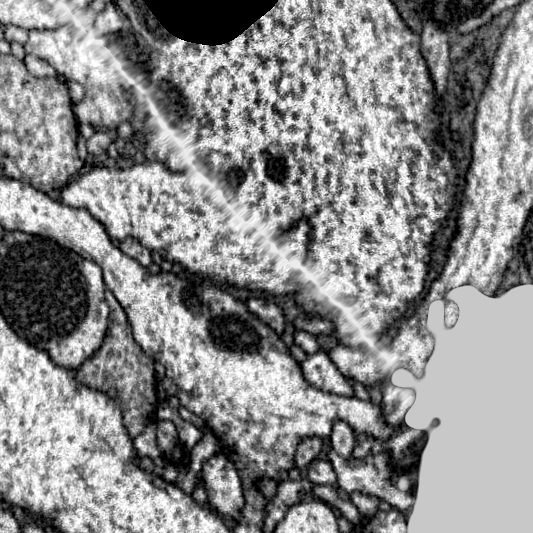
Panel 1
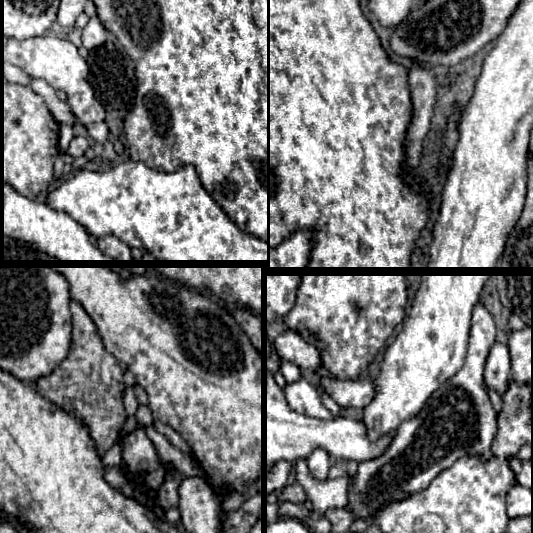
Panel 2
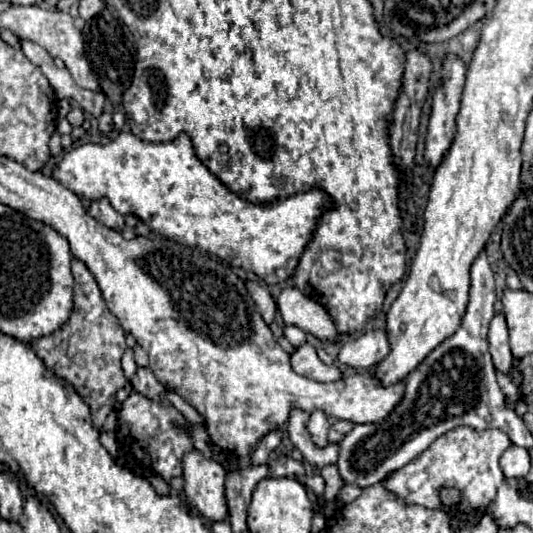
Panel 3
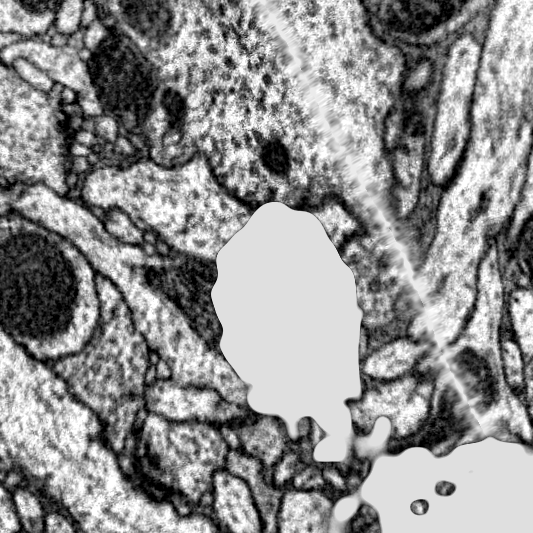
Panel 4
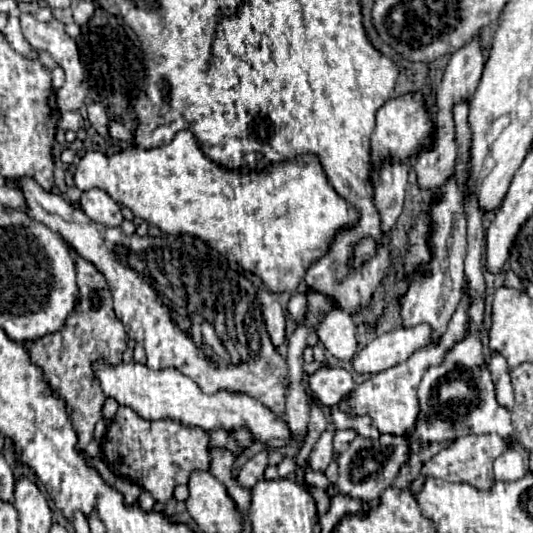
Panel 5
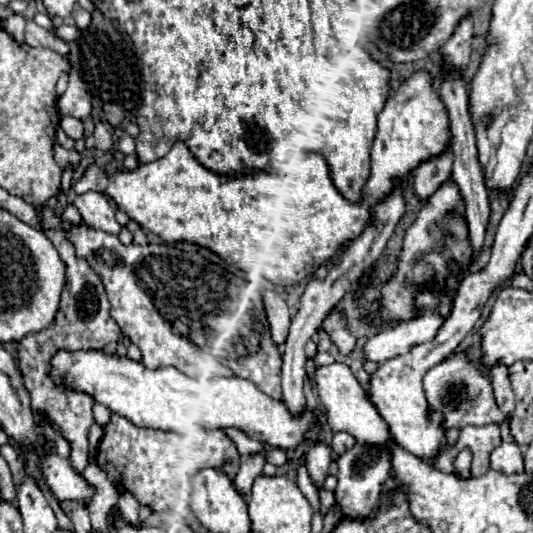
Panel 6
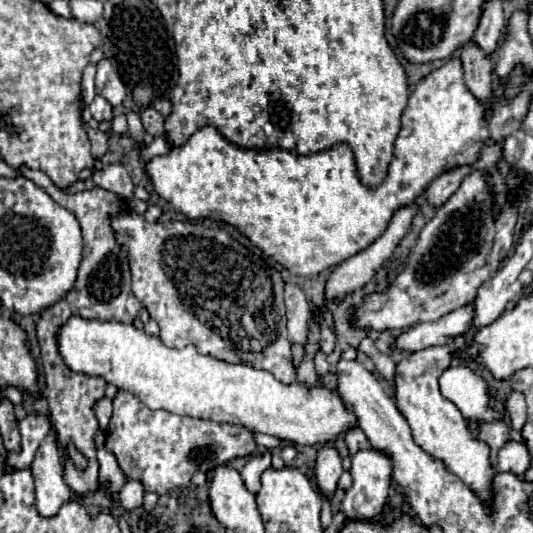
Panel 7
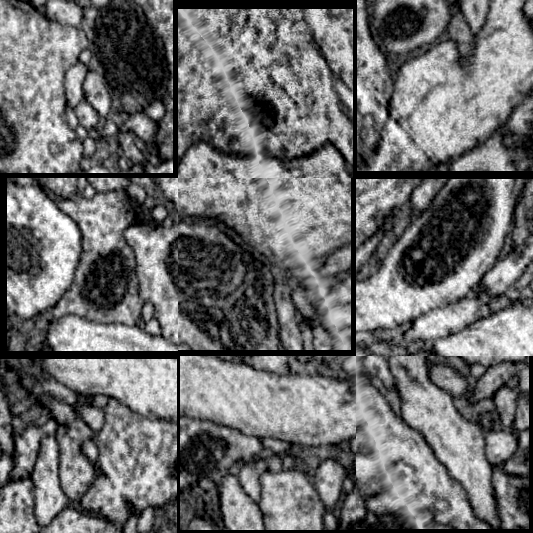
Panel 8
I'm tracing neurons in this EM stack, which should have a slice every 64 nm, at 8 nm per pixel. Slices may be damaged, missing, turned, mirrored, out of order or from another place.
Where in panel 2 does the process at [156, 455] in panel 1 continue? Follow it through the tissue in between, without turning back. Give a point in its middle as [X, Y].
[113, 459]

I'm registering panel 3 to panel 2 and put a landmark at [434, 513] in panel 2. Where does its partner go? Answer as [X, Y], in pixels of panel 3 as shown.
[431, 474]

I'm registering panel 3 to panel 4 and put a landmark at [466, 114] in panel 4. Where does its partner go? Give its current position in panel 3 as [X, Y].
[455, 119]

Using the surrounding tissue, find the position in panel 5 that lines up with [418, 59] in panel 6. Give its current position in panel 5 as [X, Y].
[422, 62]

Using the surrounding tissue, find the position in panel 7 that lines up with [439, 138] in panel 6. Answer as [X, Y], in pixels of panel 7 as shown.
[464, 136]

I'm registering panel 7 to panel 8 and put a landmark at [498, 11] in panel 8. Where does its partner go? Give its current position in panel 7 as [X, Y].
[510, 25]

